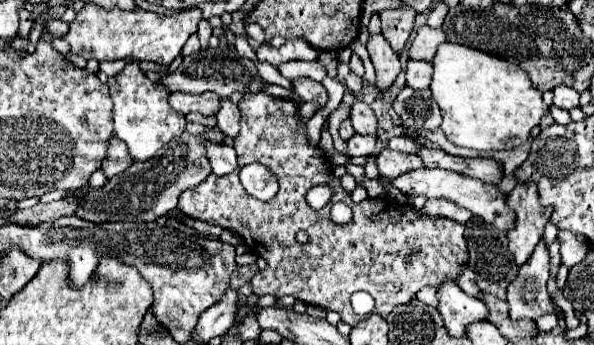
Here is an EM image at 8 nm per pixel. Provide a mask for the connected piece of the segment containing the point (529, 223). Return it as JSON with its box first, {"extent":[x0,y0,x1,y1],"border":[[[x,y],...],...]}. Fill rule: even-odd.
{"extent":[506,183,552,265],"border":[[[518,183],[506,197],[506,205],[514,211],[514,229],[506,231],[510,251],[516,265],[524,265],[538,241],[542,239],[544,225],[550,221],[552,207],[538,203],[538,189],[532,183]]]}

